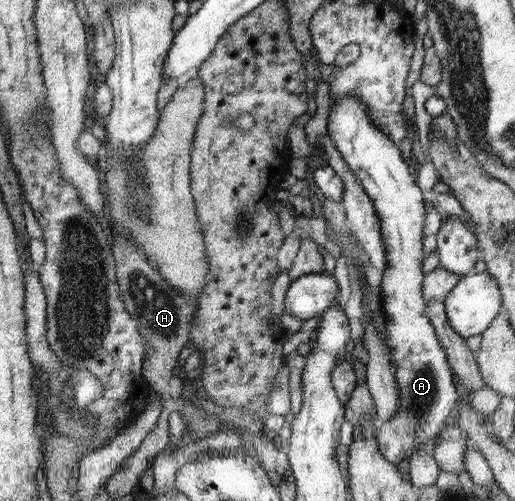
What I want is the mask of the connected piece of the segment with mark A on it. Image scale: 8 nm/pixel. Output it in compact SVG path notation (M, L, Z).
M345 96L332 104L328 116L327 133L331 136L340 154L352 173L362 183L362 189L372 200L380 219L382 241L386 247L388 265L383 270L380 296L387 320L385 340L388 357L395 367L394 376L399 386L399 407L392 418L383 421L375 432L379 449L385 460L398 465L404 459L416 455L419 449L428 448L436 434L446 428L448 416L457 410L458 392L454 388L452 366L448 354L431 320L424 314L422 280L424 271L424 200L422 189L416 186L408 164L402 160L402 151L397 143L384 134L371 120L366 106L355 96Z

